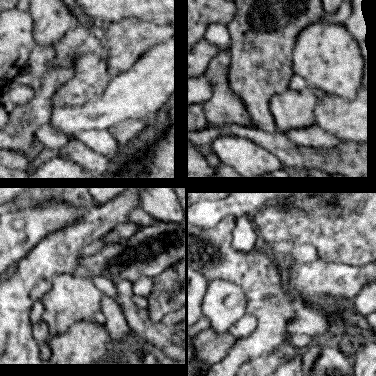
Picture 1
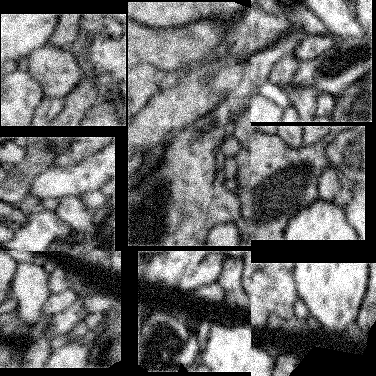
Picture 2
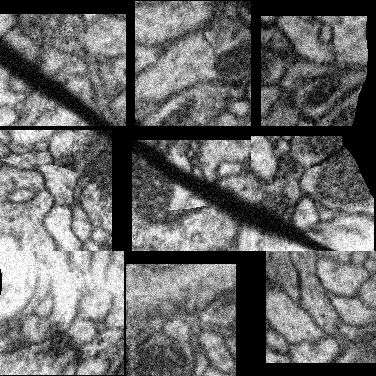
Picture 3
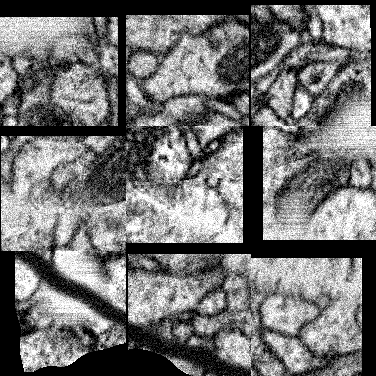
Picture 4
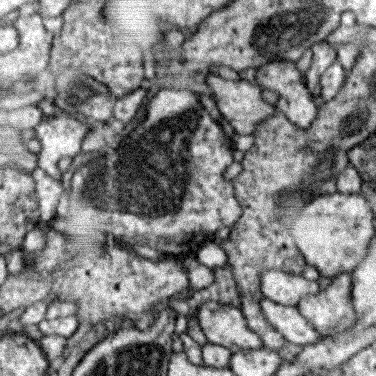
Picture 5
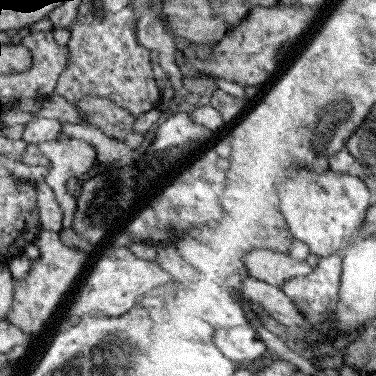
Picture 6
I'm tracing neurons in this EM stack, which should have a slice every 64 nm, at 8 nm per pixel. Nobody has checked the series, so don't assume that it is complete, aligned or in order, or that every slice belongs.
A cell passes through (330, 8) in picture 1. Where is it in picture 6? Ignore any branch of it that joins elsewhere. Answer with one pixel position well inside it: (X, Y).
(344, 160)

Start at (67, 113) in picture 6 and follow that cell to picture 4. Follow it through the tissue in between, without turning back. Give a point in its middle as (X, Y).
(10, 107)

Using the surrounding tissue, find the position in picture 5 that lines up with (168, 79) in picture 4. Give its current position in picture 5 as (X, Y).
(197, 54)

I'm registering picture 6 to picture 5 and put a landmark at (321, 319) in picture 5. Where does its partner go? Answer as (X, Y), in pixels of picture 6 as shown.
(314, 304)

